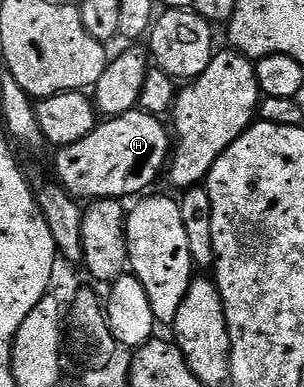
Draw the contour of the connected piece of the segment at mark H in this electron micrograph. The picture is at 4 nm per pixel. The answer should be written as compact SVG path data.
M141 108L99 121L92 132L55 153L53 177L79 200L127 200L149 191L158 173L167 169L172 153L172 134L162 121Z

